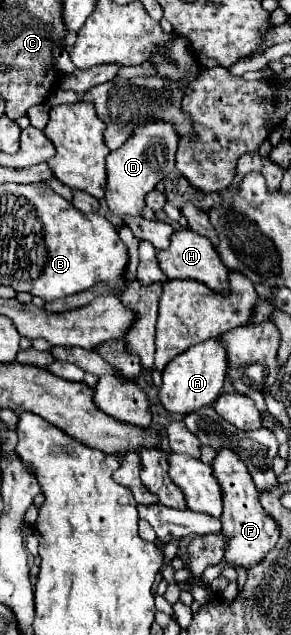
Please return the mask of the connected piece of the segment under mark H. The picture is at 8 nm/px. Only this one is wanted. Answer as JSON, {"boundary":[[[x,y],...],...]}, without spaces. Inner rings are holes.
{"boundary":[[[177,230],[171,240],[171,246],[167,250],[159,250],[157,256],[159,266],[167,274],[167,278],[191,278],[203,282],[205,286],[219,294],[229,292],[229,268],[219,260],[215,246],[205,236],[199,236],[191,230]]]}

